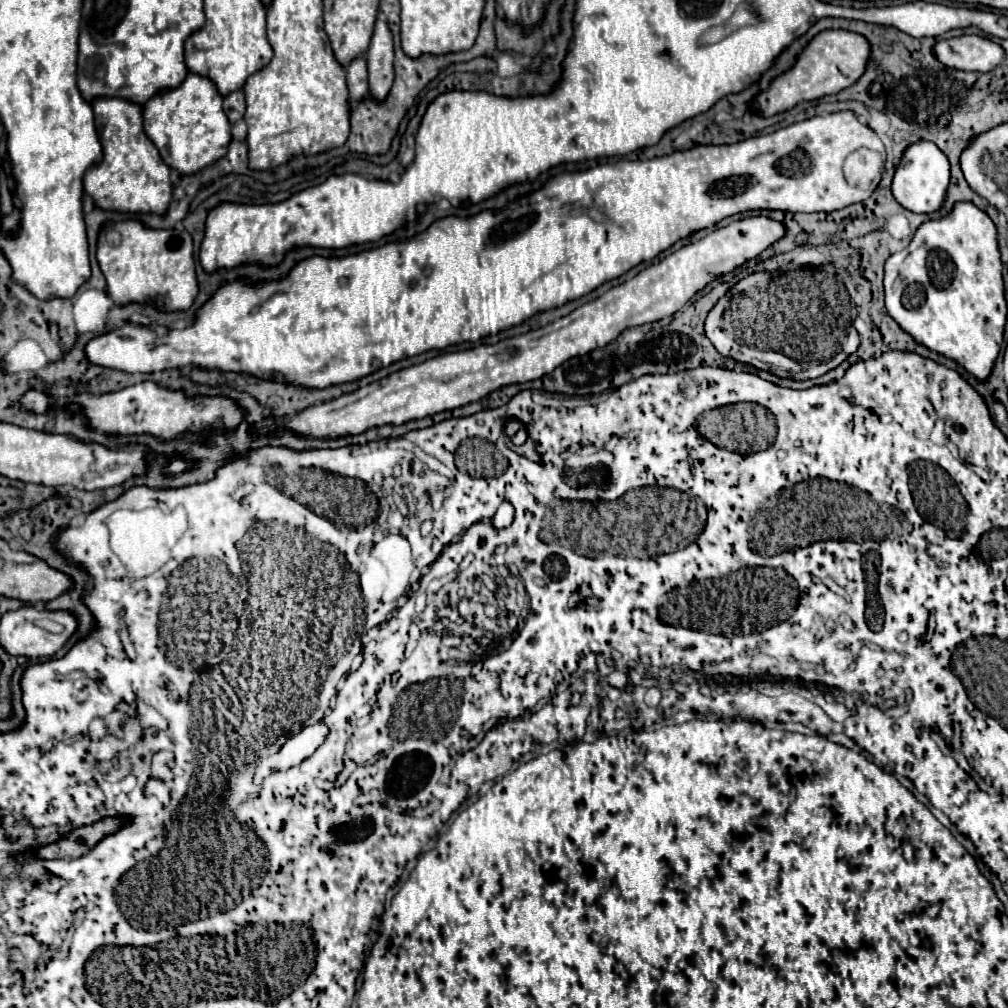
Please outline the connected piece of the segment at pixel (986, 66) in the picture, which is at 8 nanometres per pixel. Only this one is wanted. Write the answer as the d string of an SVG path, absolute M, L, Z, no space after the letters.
M960 36L942 40L934 46L934 52L942 64L974 72L990 72L1004 58L1002 46L982 36Z

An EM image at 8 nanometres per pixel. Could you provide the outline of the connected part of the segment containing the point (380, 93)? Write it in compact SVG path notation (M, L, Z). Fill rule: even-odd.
M378 20L370 48L366 52L368 74L370 74L370 96L372 98L386 98L386 94L390 94L390 86L394 82L392 60L394 60L392 34L388 30L388 24Z

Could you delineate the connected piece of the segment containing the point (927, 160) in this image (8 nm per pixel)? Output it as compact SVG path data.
M920 140L908 146L908 150L904 152L904 158L896 168L896 176L892 182L892 194L906 210L916 214L932 214L942 208L948 184L950 184L950 162L946 154L936 144Z

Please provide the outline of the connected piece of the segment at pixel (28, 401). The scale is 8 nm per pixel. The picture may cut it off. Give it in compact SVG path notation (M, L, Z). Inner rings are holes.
M30 390L24 398L22 398L22 408L26 410L34 410L34 412L46 412L46 408L50 408L52 402L46 394L42 392L36 392L36 390Z

